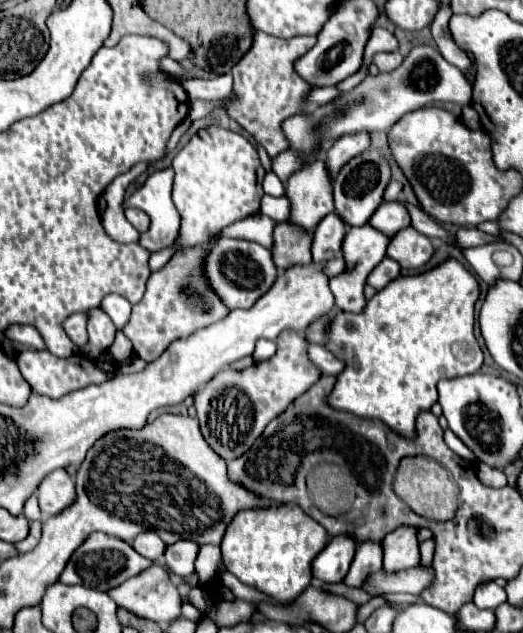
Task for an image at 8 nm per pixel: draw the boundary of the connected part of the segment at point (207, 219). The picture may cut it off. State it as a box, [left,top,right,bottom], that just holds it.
[123,124,265,362]

